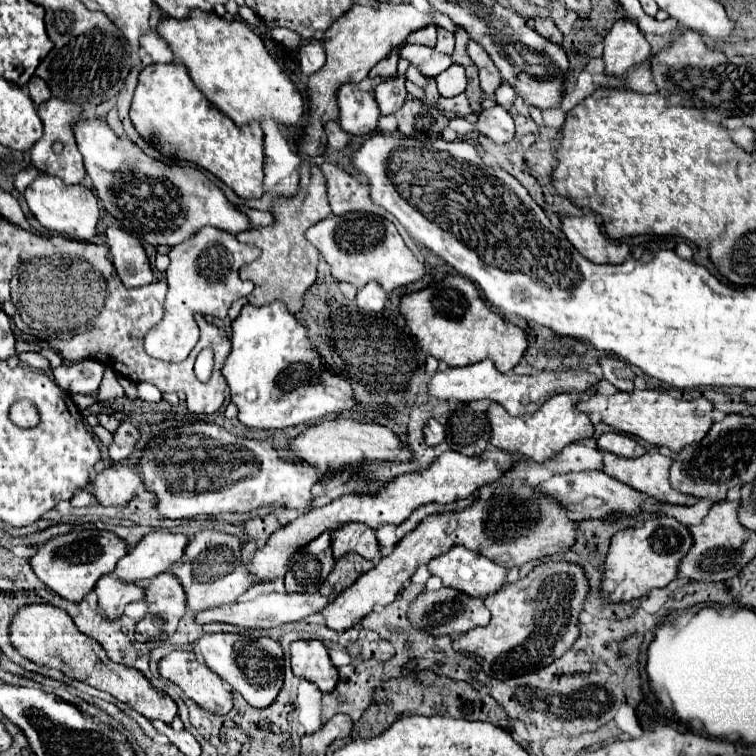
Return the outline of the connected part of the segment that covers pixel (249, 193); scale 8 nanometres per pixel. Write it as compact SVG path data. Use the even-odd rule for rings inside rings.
M148 65L140 71L138 87L130 107L130 119L138 133L170 157L192 161L222 179L242 199L262 197L262 129L260 123L236 127L232 119L220 113L204 93L192 83L184 65Z

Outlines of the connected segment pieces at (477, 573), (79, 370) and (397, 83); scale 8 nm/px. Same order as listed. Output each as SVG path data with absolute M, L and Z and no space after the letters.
M454 545L450 551L442 553L440 557L434 557L428 563L428 569L432 575L442 577L442 583L446 587L460 589L462 593L472 595L472 597L486 597L490 593L496 593L498 589L502 589L502 585L506 583L506 575L508 575L508 569L504 565L496 565L488 557L484 557L482 553L470 551L462 545Z
M86 359L86 361L78 361L72 365L60 365L58 369L50 369L56 383L66 389L68 393L96 393L98 385L102 381L104 375L104 365L94 361L94 359Z
M394 79L394 81L384 81L374 87L374 97L380 105L382 115L396 113L404 101L406 101L406 89L404 89L404 79Z

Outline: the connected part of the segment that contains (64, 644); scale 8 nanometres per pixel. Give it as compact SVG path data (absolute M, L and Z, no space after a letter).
M48 603L22 605L22 609L18 609L18 613L14 615L14 621L10 621L8 635L10 635L12 647L22 657L44 667L54 667L72 679L78 679L100 691L106 691L114 695L118 701L136 709L140 715L144 715L150 721L160 719L164 723L170 723L178 713L172 697L168 697L162 691L156 691L138 669L110 661L106 651L94 639L80 633L74 621L68 617L68 613L54 605L48 605Z

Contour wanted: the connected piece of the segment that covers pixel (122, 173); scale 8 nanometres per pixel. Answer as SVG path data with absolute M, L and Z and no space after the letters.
M82 117L74 123L74 135L96 197L104 209L122 223L122 229L140 241L154 247L174 247L198 233L204 225L234 235L252 229L250 219L238 211L204 173L190 165L156 161L128 137L118 137L106 119Z

